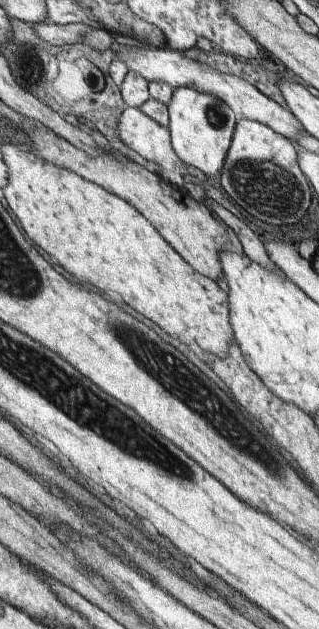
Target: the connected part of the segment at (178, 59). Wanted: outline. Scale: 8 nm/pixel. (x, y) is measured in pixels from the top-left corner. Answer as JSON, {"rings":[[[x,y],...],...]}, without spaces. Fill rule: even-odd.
{"rings":[[[120,45],[118,53],[116,53],[116,60],[126,63],[128,71],[138,73],[147,82],[166,83],[174,90],[178,87],[194,87],[200,93],[208,93],[208,95],[220,99],[222,103],[226,103],[238,117],[262,123],[290,141],[296,139],[300,135],[300,131],[303,131],[300,121],[292,115],[289,109],[281,107],[276,101],[260,93],[248,81],[231,74],[220,73],[206,64],[196,63],[196,61],[188,59],[183,52],[170,50],[167,47],[163,49],[140,49],[140,47]]]}

